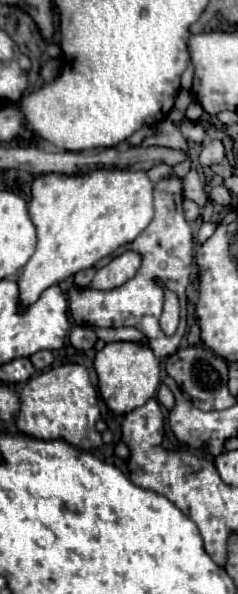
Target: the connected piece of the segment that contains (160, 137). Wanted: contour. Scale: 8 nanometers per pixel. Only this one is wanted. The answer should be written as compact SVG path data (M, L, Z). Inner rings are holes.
M170 119L156 123L154 135L146 137L142 145L170 145L172 149L184 149L184 151L188 149L186 139L182 137L182 133L178 133L178 127Z

